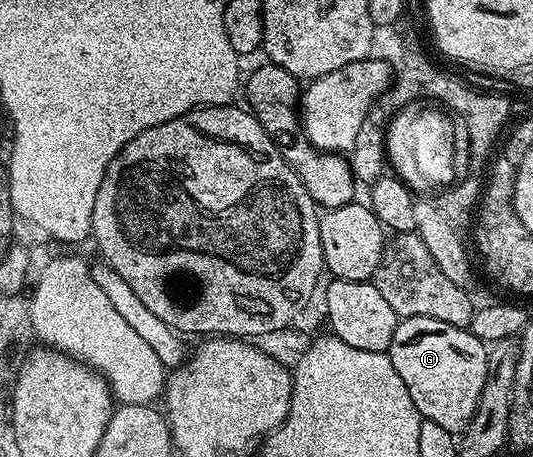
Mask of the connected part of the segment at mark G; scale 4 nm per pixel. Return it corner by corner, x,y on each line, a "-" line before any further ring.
405,317
394,331
390,356
394,371
402,375
402,383
410,391
410,399
418,407
425,421
440,421
442,427
453,431
465,428
472,417
473,408
480,402
480,388
488,378
488,350
485,342
479,341
472,333
429,317

